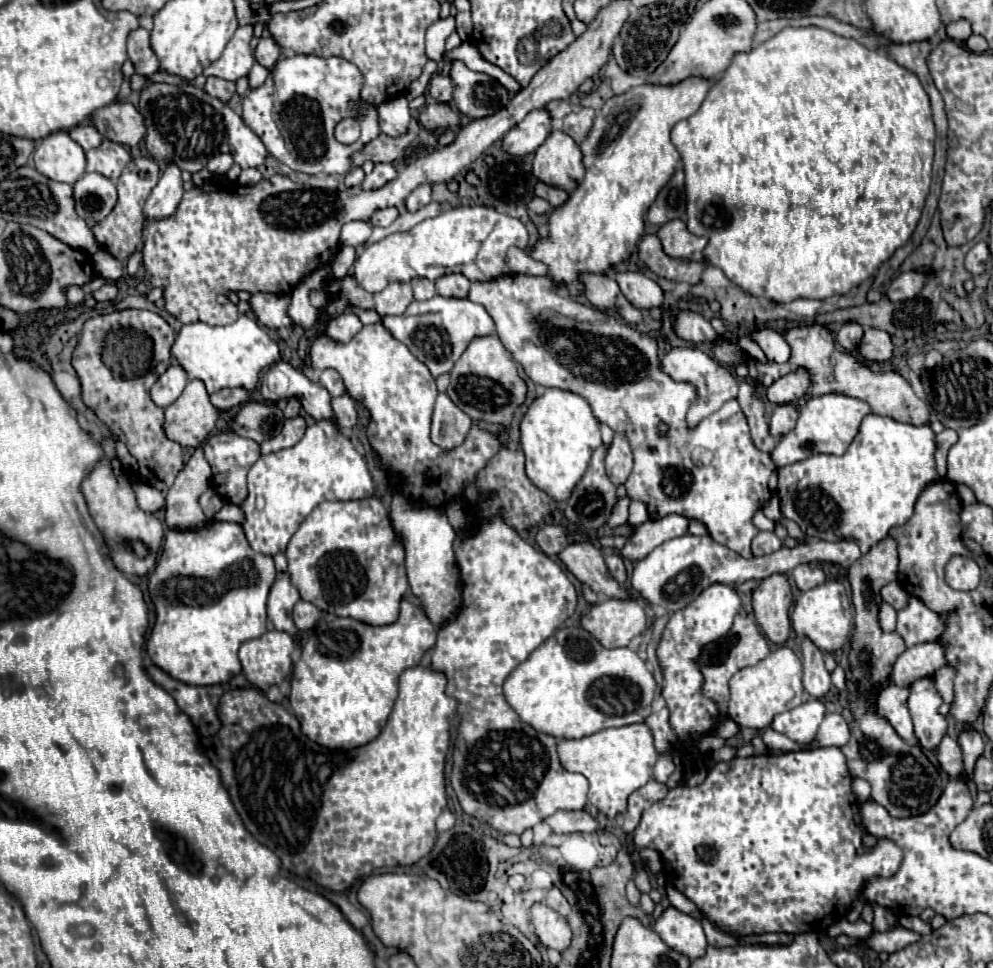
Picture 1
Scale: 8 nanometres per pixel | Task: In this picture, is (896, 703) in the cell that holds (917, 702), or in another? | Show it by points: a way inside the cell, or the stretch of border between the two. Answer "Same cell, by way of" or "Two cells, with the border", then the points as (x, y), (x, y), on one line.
Two cells, with the border (909, 688), (907, 705), (908, 710), (910, 711), (910, 716), (912, 717), (915, 740)

